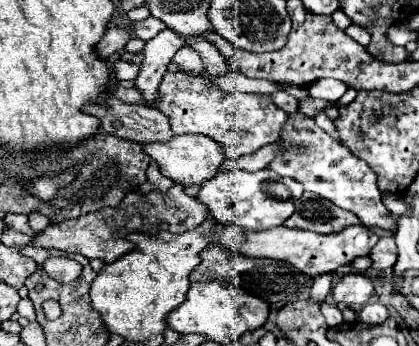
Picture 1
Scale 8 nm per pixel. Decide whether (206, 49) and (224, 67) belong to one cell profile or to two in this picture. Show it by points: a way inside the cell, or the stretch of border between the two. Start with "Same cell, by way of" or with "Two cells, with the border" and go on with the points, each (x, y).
Same cell, by way of (214, 58)

